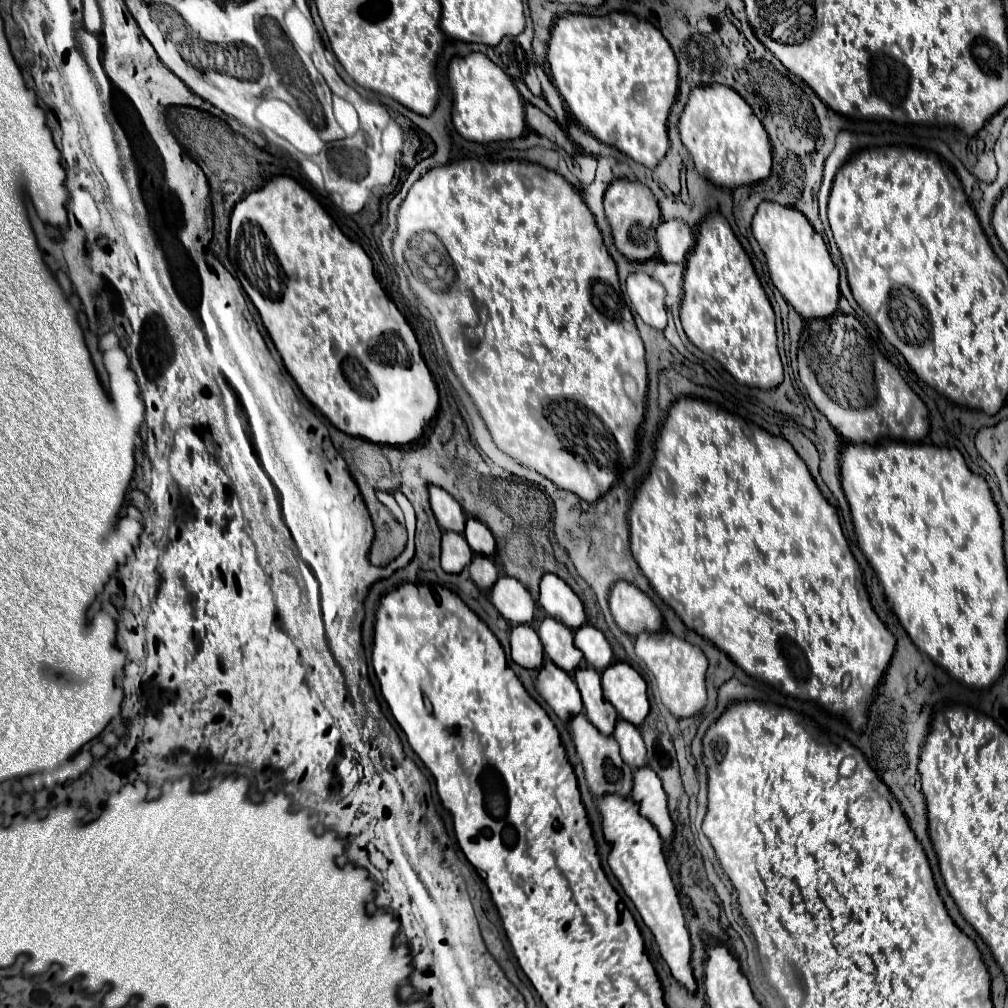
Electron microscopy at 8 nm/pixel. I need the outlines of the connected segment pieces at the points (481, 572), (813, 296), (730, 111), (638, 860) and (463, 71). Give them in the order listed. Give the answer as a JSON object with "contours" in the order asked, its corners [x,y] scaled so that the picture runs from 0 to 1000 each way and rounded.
{"contours":[[[[471,551],[465,559],[465,568],[475,584],[487,584],[495,572],[489,555],[483,551]]],[[[757,199],[747,215],[747,233],[759,251],[763,273],[773,291],[797,316],[816,316],[830,309],[832,269],[826,263],[814,233],[809,231],[803,217],[787,205]]],[[[721,84],[689,86],[674,118],[674,134],[695,176],[713,186],[735,186],[765,172],[765,142],[739,98]]],[[[600,789],[594,793],[592,799],[596,813],[598,813],[598,828],[600,834],[606,838],[604,846],[604,860],[612,874],[616,876],[622,890],[630,896],[634,908],[638,910],[640,918],[646,922],[656,949],[666,961],[666,967],[682,981],[689,983],[689,971],[684,957],[686,951],[686,934],[684,924],[680,918],[678,902],[674,896],[674,886],[668,878],[662,852],[658,846],[658,832],[654,824],[634,809],[634,801],[630,801],[630,795],[624,791],[614,789]]],[[[465,53],[463,57],[451,57],[443,66],[443,76],[449,88],[449,124],[457,136],[485,142],[513,138],[521,130],[521,102],[507,78],[483,55]]]]}

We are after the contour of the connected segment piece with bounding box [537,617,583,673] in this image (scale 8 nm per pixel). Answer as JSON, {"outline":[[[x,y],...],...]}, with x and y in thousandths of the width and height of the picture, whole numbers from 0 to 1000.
{"outline":[[[543,612],[533,624],[541,648],[547,656],[563,668],[568,668],[578,660],[578,648],[568,638],[568,626],[559,618]]]}

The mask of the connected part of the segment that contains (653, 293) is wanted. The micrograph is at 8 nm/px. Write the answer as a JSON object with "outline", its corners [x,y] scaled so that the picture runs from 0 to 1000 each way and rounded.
{"outline":[[[626,271],[622,275],[622,293],[634,311],[634,314],[658,328],[662,324],[662,305],[660,305],[660,287],[642,271]]]}

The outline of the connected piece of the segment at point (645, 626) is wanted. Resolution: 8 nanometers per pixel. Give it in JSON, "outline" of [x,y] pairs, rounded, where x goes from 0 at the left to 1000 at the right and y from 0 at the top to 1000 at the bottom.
{"outline":[[[612,576],[604,590],[604,602],[610,618],[624,630],[638,626],[650,628],[658,622],[658,612],[652,600],[630,580]]]}

